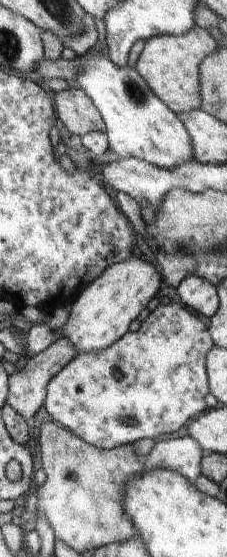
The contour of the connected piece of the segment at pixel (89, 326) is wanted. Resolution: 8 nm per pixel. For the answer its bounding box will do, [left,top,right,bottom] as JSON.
[58,254,161,354]

